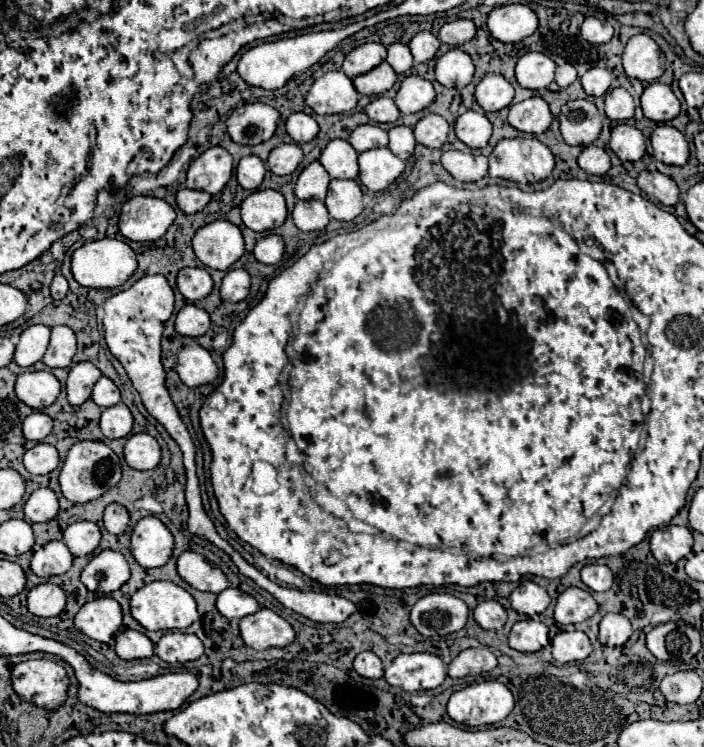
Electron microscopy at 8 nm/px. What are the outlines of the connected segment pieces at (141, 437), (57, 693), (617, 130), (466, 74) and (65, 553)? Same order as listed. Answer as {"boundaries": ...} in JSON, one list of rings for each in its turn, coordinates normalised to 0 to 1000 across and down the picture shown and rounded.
{"boundaries":[[[[207,578],[188,581],[176,594],[176,616],[190,629],[216,629],[227,618],[227,597]]],[[[68,884],[28,886],[17,897],[17,918],[34,937],[77,950],[94,934],[94,897]]],[[[878,166],[869,171],[864,195],[881,214],[901,217],[909,214],[918,203],[918,185],[906,171],[892,166]]],[[[639,64],[634,72],[619,78],[616,96],[619,96],[619,107],[628,115],[659,118],[673,102],[673,86],[659,67]]],[[[82,723],[63,728],[57,736],[48,739],[43,750],[43,763],[57,774],[91,768],[99,763],[99,758],[102,758],[102,742],[94,734],[94,728]]]]}

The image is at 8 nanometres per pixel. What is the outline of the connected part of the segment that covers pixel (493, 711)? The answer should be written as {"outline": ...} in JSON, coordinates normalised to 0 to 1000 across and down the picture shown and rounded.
{"outline":[[[705,910],[662,918],[636,937],[636,959],[665,975],[705,969],[730,948],[727,926]]]}

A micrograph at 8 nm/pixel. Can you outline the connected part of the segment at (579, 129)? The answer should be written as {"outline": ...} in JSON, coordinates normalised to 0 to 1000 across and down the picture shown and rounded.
{"outline":[[[810,134],[795,147],[795,177],[810,195],[841,193],[855,174],[849,145],[838,134]]]}

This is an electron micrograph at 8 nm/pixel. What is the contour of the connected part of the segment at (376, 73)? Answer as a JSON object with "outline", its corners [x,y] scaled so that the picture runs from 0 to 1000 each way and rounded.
{"outline":[[[545,83],[534,88],[528,96],[523,96],[523,102],[506,102],[500,104],[500,110],[511,126],[534,129],[534,126],[545,126],[551,118],[563,112],[563,96],[551,83]]]}

